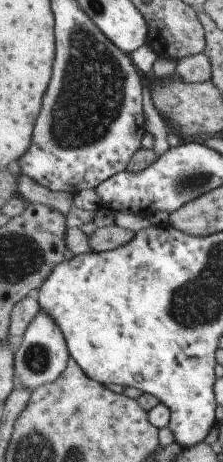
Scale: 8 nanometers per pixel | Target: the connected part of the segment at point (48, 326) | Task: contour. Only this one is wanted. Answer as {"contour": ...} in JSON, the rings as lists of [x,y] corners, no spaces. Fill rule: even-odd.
{"contour":[[[40,311],[28,326],[22,339],[16,351],[16,377],[19,384],[34,391],[41,385],[58,380],[64,374],[65,369],[68,369],[69,361],[73,359],[70,355],[68,341],[56,319],[47,311]]]}

